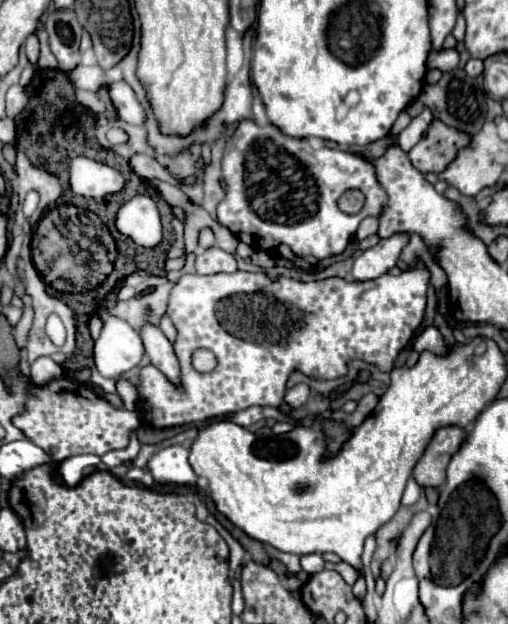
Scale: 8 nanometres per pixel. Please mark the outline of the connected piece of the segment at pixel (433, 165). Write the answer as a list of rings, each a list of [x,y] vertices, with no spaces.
[[[436,120],[428,134],[408,152],[408,158],[412,166],[418,168],[422,174],[438,174],[456,158],[456,152],[468,142],[470,136]]]

